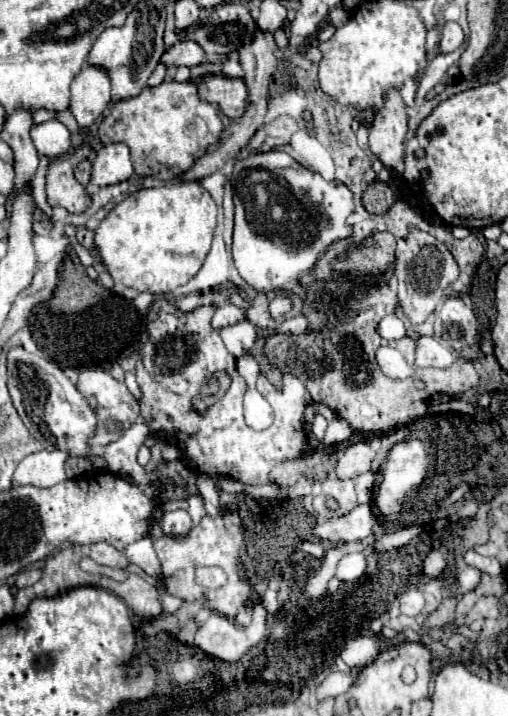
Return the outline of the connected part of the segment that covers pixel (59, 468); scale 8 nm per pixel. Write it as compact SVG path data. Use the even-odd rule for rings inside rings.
M40 450L30 456L26 456L16 472L14 472L14 486L22 484L32 484L38 488L48 488L54 486L62 480L66 480L64 464L70 458L68 452L64 450Z

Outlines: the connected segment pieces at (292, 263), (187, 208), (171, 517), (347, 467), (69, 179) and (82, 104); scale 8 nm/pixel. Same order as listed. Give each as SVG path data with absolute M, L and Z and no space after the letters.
M260 152L250 154L248 158L234 160L234 172L230 176L230 184L236 190L234 192L234 204L236 204L236 224L234 224L234 264L240 272L240 276L258 292L268 292L274 298L270 300L270 312L272 318L286 314L292 308L292 302L288 296L278 296L282 286L286 282L294 282L300 278L300 274L310 274L316 258L334 242L340 238L350 236L350 228L346 226L348 214L354 210L352 192L344 184L330 184L326 182L318 172L312 172L304 166L300 166L294 158L290 158L284 152Z
M178 182L178 184L164 184L160 188L140 188L132 194L126 194L94 230L94 250L98 252L100 264L110 272L114 284L130 286L136 288L138 292L170 294L178 286L194 278L202 268L204 258L210 252L216 222L218 222L218 206L212 200L210 192L198 182L184 182L184 184Z
M186 510L166 512L162 516L162 530L166 536L186 536L192 530L192 518Z
M356 442L348 446L338 456L338 464L336 464L338 478L356 478L358 474L368 472L374 456L376 452L366 442Z
M84 142L80 148L74 148L72 152L64 154L62 158L54 160L46 174L46 194L48 204L62 206L68 212L84 212L90 204L90 198L84 194L84 186L80 186L74 178L74 168L90 158L92 146Z
M84 64L70 86L70 112L80 126L94 124L110 102L110 76L104 68Z

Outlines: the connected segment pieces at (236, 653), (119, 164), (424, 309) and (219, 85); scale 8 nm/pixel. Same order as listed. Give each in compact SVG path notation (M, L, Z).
M212 614L196 634L196 646L218 660L236 662L252 646L244 628L236 628L222 614Z
M124 144L102 146L92 160L92 184L108 186L130 178L134 172L128 148Z
M412 230L406 236L406 248L396 254L394 274L398 278L400 308L410 318L410 322L418 324L418 322L424 322L428 318L428 314L438 308L438 304L442 302L444 290L454 280L458 280L460 268L458 268L454 256L450 254L450 250L440 240L436 240L428 232Z
M206 76L198 82L198 96L204 102L220 106L228 118L240 118L246 110L246 84L242 78L228 76Z

